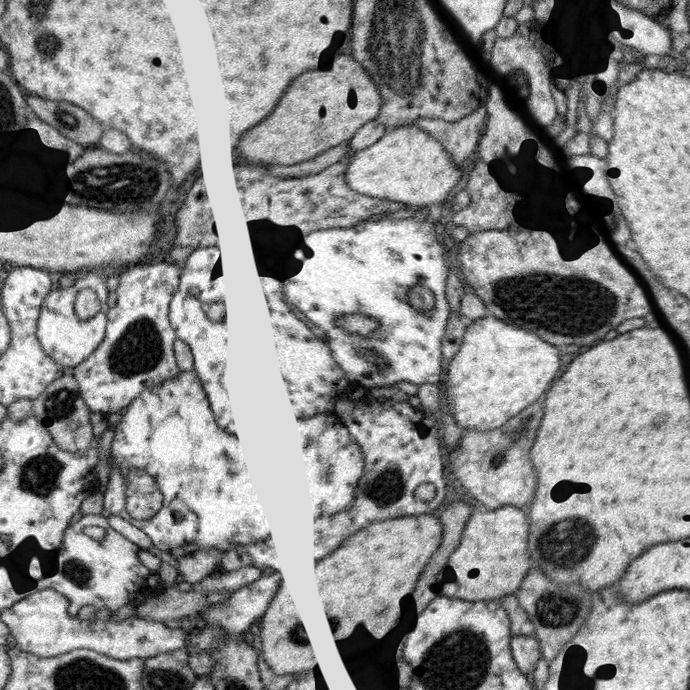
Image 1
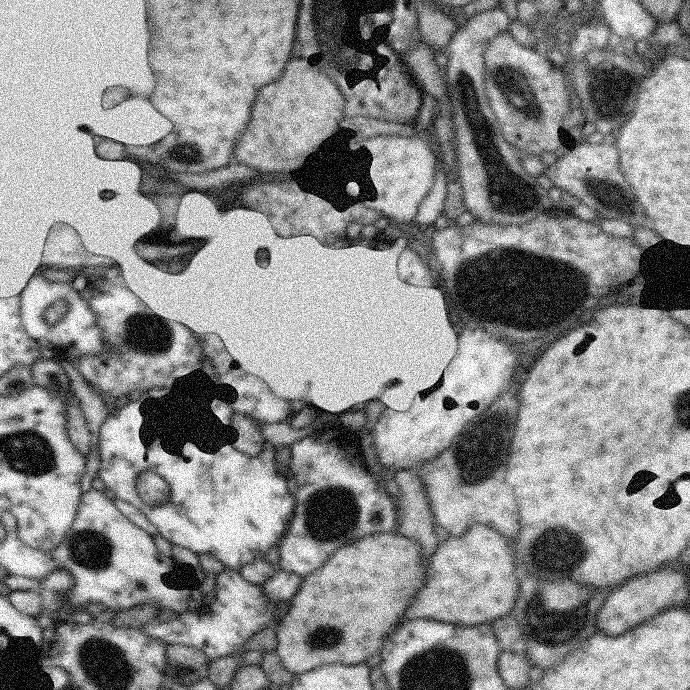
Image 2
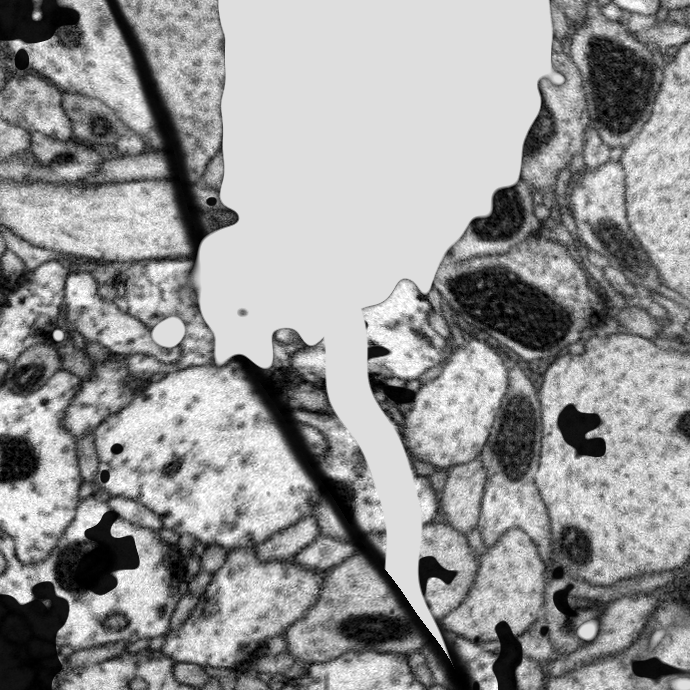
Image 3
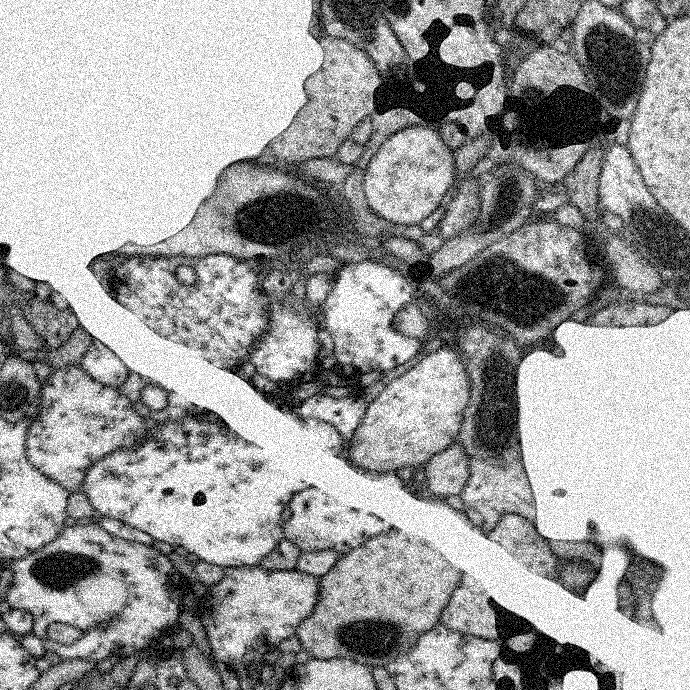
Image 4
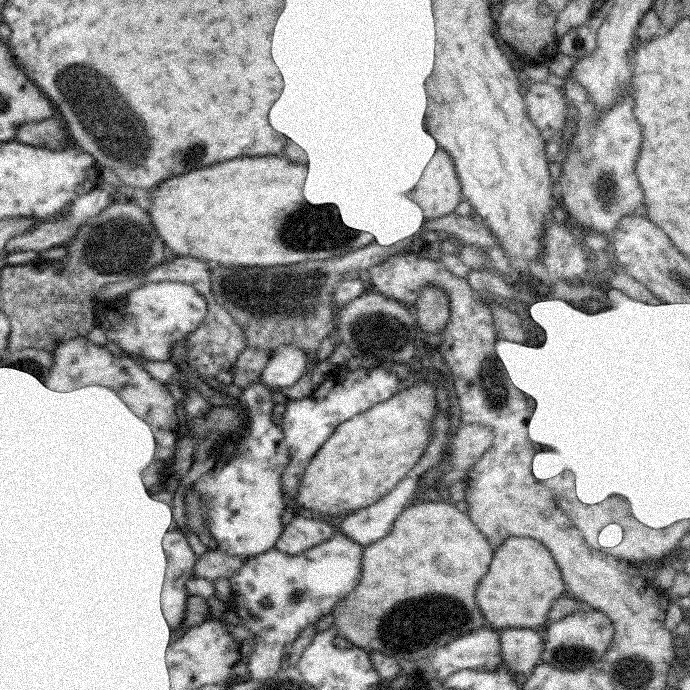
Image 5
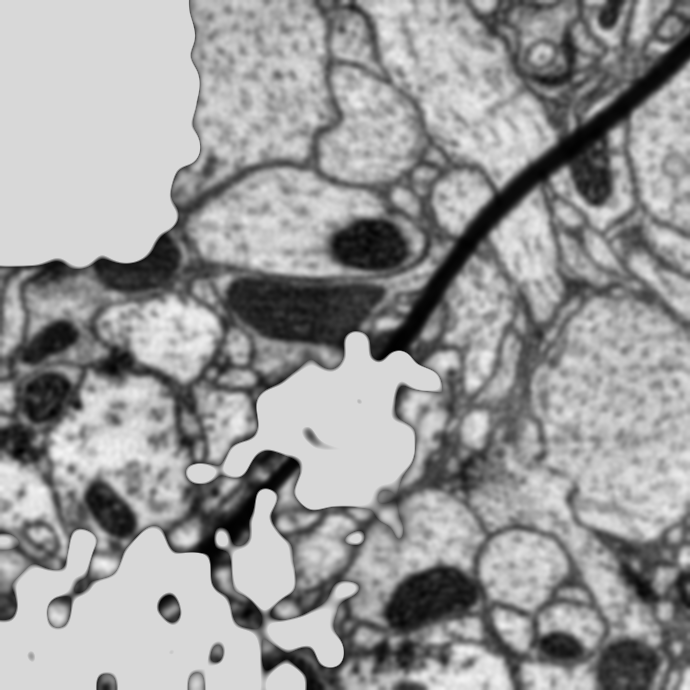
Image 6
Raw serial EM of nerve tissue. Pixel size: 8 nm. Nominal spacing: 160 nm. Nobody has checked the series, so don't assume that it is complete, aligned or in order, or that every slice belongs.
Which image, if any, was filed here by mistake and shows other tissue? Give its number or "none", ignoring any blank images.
none

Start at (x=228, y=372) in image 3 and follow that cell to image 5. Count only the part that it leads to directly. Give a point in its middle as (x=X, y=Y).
(x=244, y=502)

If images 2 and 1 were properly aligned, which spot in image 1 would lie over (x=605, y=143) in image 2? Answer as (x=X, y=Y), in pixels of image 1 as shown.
(x=600, y=161)

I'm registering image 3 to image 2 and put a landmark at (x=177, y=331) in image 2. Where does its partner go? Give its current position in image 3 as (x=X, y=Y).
(x=193, y=312)

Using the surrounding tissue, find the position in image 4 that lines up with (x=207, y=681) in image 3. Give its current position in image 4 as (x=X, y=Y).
(x=210, y=678)

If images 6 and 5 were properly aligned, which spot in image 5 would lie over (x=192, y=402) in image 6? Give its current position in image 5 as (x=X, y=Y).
(x=175, y=391)

